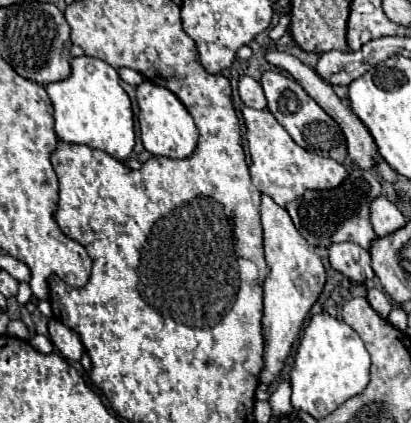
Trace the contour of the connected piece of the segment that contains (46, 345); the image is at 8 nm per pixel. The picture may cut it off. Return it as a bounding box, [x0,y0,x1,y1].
[30,334,54,354]

